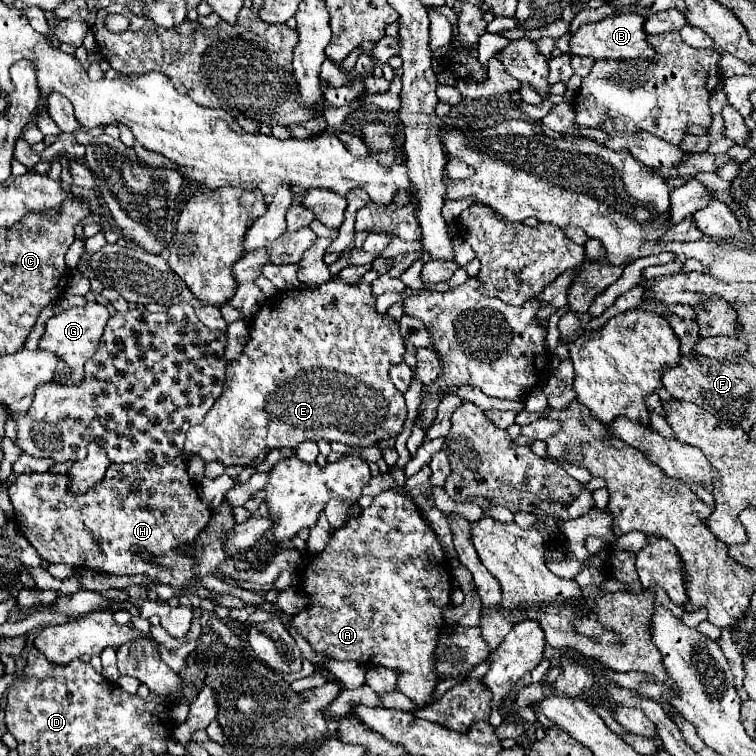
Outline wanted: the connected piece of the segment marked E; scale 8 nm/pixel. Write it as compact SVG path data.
M335 275L333 279L329 279L327 283L317 285L317 287L295 287L295 289L289 289L289 291L279 291L273 297L267 297L265 303L261 305L259 313L255 315L255 319L251 323L251 331L249 331L249 341L247 341L243 353L241 353L241 357L227 365L227 377L225 377L221 397L213 403L213 407L209 409L205 419L187 431L183 453L199 455L205 463L221 461L225 467L229 467L229 465L243 465L245 467L265 449L297 447L303 441L321 441L321 439L325 439L325 441L341 441L341 443L345 443L349 447L373 447L383 439L397 437L401 433L403 421L407 417L407 405L405 405L403 393L399 393L395 389L393 381L389 379L389 369L393 365L401 365L403 355L405 355L405 343L403 343L403 337L399 335L399 325L387 313L383 313L383 315L377 313L375 295L371 293L369 283L361 281L357 285L349 285L349 283L341 281Z

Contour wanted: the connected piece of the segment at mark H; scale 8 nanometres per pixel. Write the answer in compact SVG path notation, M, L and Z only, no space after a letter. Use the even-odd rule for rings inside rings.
M181 456L162 467L153 463L113 463L105 479L95 485L95 491L85 495L69 495L67 474L21 474L11 483L9 497L19 531L43 561L67 563L75 569L89 567L113 575L141 573L183 589L185 581L195 579L193 571L189 571L193 559L185 549L211 517L185 467ZM55 483L63 487L49 489Z

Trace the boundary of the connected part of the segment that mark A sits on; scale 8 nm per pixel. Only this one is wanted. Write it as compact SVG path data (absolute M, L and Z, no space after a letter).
M385 491L385 493L377 495L373 499L371 507L367 507L359 517L351 517L345 527L335 529L325 551L311 559L309 571L301 571L301 585L303 585L303 591L307 593L311 605L309 605L309 609L305 609L293 617L293 627L297 627L303 633L303 637L309 641L309 645L315 651L327 655L327 659L337 659L337 661L353 659L353 661L359 661L363 665L381 665L381 667L393 669L399 673L397 691L407 695L417 707L427 707L435 701L433 691L435 691L437 683L441 681L441 675L437 675L437 669L435 669L435 649L437 649L437 639L439 639L441 631L445 631L445 627L447 627L443 611L451 603L451 597L449 597L451 595L451 571L449 571L449 561L445 557L445 551L437 543L437 535L433 535L433 531L421 519L417 505L409 497L403 497L401 493L395 493L395 491Z

